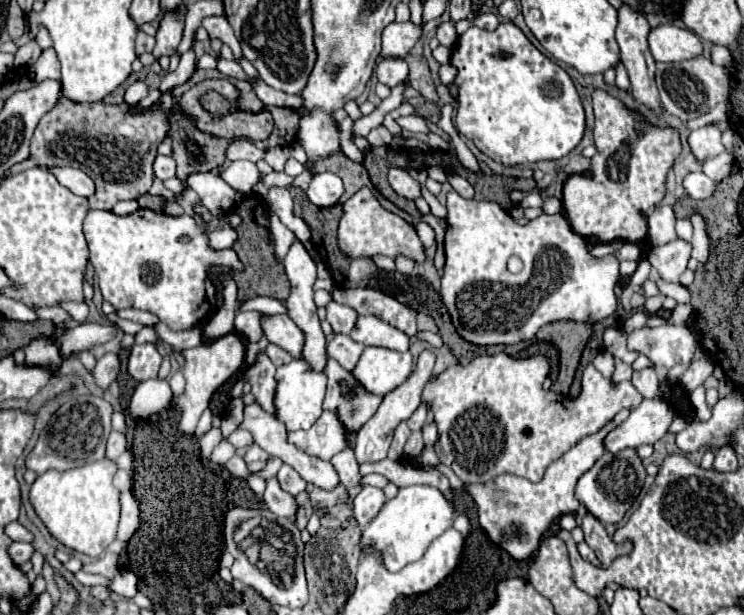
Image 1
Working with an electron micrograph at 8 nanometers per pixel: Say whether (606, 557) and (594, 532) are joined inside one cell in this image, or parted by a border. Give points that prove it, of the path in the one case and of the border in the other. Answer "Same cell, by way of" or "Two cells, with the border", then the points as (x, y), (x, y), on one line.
Same cell, by way of (601, 545)

